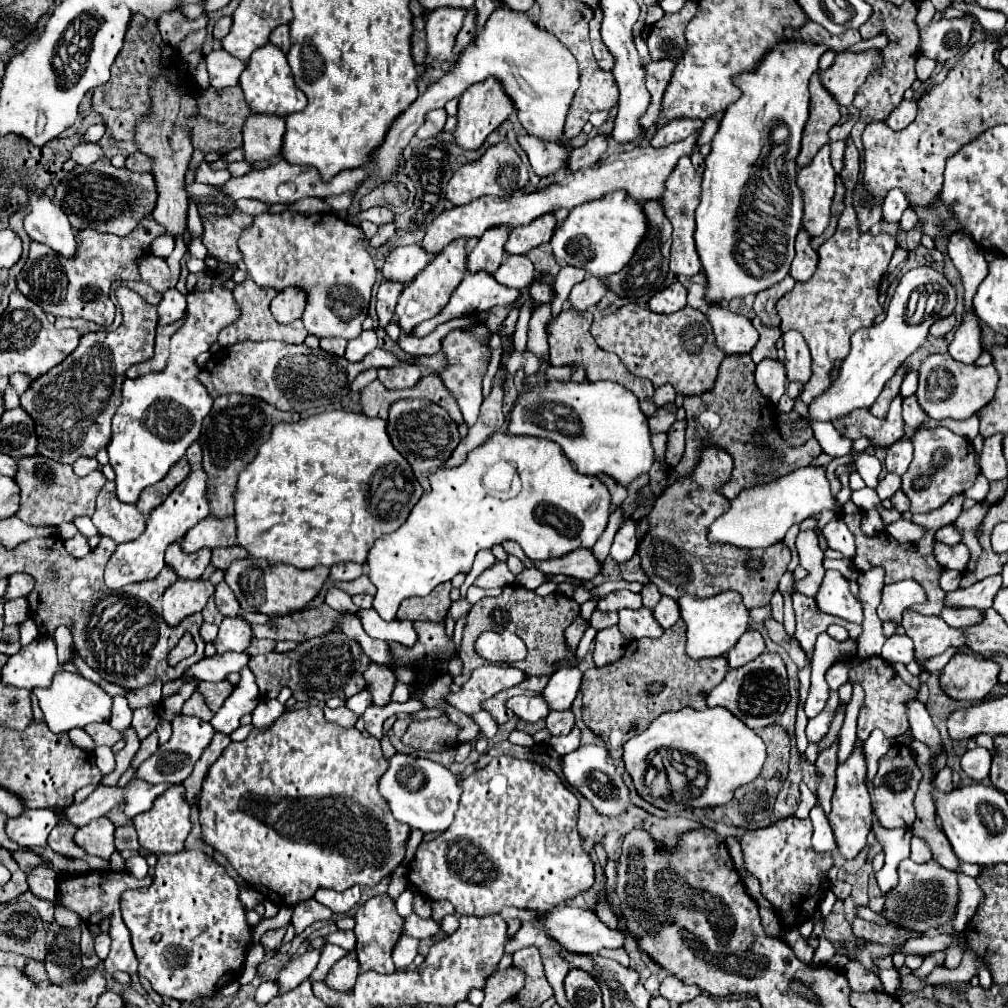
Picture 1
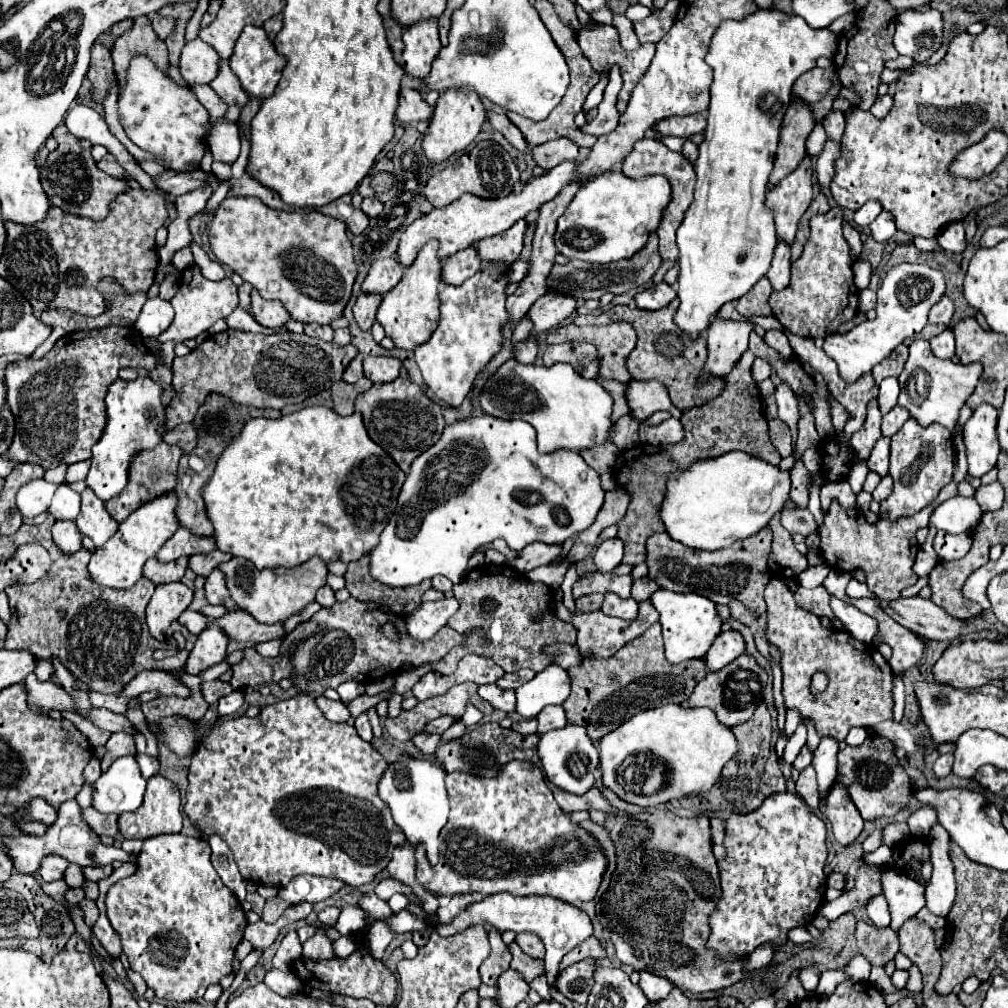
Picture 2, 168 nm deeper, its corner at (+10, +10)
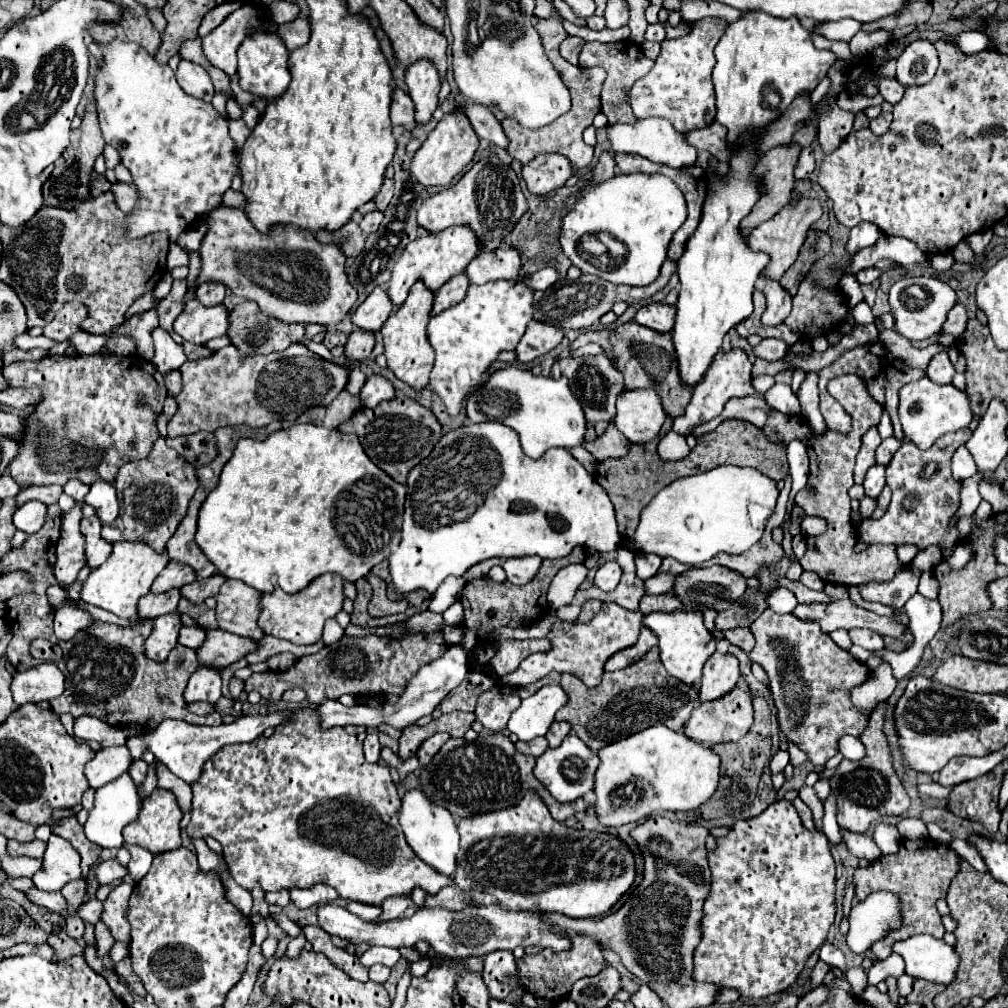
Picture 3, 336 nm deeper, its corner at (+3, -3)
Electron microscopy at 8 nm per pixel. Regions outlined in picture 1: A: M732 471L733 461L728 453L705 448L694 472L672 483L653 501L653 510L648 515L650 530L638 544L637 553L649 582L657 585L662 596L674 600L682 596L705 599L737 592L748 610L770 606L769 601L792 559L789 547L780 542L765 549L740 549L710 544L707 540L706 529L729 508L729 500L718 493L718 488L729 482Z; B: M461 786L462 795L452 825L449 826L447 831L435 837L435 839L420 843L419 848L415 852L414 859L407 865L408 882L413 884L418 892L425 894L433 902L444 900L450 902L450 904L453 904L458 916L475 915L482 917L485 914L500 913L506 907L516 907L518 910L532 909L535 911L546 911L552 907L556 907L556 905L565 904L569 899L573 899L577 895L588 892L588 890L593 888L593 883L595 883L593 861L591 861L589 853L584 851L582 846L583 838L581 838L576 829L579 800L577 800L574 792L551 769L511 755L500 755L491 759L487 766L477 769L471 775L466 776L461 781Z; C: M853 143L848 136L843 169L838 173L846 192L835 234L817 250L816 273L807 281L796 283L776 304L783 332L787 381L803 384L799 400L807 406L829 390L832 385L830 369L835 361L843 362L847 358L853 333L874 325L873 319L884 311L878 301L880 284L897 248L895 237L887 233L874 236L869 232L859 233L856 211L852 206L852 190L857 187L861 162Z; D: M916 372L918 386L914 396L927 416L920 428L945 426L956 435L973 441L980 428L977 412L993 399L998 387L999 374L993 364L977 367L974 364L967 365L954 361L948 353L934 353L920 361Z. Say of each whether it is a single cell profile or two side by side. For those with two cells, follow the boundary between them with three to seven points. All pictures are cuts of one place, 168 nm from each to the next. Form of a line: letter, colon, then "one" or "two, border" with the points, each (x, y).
A: one
B: one
C: two, border (783, 332), (794, 329), (802, 337), (808, 349), (811, 360), (811, 373), (803, 384)
D: two, border (976, 414), (972, 414), (964, 419), (944, 418), (937, 420), (930, 417), (927, 418)

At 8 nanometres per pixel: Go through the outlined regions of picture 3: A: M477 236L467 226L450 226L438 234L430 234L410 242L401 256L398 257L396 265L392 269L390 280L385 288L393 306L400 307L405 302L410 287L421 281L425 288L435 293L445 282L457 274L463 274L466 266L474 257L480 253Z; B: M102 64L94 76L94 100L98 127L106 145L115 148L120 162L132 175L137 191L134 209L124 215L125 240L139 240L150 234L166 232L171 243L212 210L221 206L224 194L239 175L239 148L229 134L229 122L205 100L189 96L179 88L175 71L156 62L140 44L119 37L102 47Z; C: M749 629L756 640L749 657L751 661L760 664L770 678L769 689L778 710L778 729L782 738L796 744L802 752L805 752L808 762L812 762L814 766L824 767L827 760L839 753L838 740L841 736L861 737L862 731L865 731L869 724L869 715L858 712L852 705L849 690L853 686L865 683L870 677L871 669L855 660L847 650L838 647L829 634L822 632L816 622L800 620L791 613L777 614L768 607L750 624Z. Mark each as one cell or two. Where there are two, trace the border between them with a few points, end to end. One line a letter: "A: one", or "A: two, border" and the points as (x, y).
A: one
B: one
C: one

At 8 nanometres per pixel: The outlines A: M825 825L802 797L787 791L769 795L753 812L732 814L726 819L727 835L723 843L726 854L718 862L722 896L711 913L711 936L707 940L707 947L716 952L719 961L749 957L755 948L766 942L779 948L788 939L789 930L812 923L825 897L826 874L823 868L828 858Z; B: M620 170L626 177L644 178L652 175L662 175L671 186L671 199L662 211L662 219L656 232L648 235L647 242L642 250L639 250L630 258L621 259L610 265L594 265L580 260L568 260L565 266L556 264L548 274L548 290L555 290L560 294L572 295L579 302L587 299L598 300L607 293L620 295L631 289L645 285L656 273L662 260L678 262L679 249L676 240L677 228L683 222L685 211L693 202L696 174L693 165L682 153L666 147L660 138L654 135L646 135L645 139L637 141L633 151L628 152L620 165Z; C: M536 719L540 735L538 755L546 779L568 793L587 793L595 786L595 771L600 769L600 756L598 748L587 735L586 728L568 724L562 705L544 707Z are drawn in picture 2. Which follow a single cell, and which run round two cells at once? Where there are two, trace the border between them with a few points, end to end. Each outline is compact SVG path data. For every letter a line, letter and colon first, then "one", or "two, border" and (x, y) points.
A: one
B: two, border (656, 232), (658, 237), (658, 254), (662, 259)
C: two, border (568, 724), (554, 728), (540, 735)

